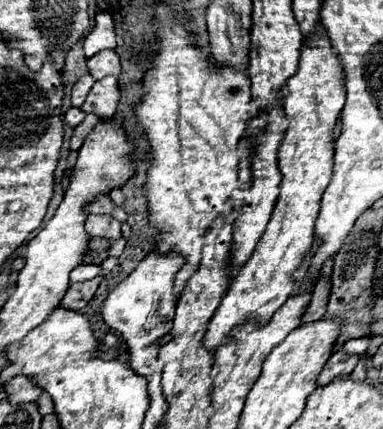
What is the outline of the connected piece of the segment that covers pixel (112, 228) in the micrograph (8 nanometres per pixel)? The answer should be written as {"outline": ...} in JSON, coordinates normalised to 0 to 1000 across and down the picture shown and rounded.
{"outline":[[[238,499],[232,513],[227,513],[227,541],[238,550],[305,559],[305,555],[316,555],[316,522],[295,503],[285,503],[285,499],[274,499],[274,503]]]}

